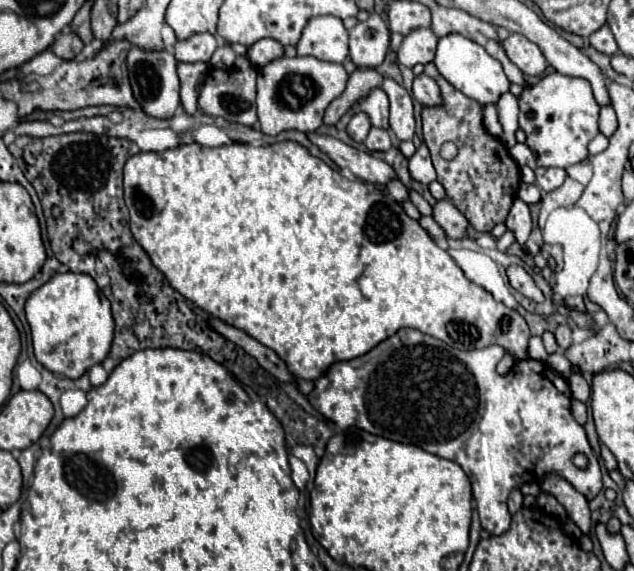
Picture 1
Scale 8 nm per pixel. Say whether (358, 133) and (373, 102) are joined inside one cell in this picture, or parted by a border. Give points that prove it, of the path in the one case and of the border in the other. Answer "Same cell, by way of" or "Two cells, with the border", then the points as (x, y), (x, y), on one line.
Two cells, with the border (345, 131), (352, 115), (360, 111), (368, 114), (373, 126)

